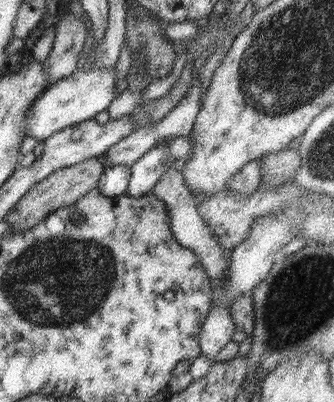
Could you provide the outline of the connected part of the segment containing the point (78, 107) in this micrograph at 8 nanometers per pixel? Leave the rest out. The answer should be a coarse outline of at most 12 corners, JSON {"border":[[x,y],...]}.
{"border":[[77,68],[25,115],[42,141],[94,119],[123,91],[111,68]]}

